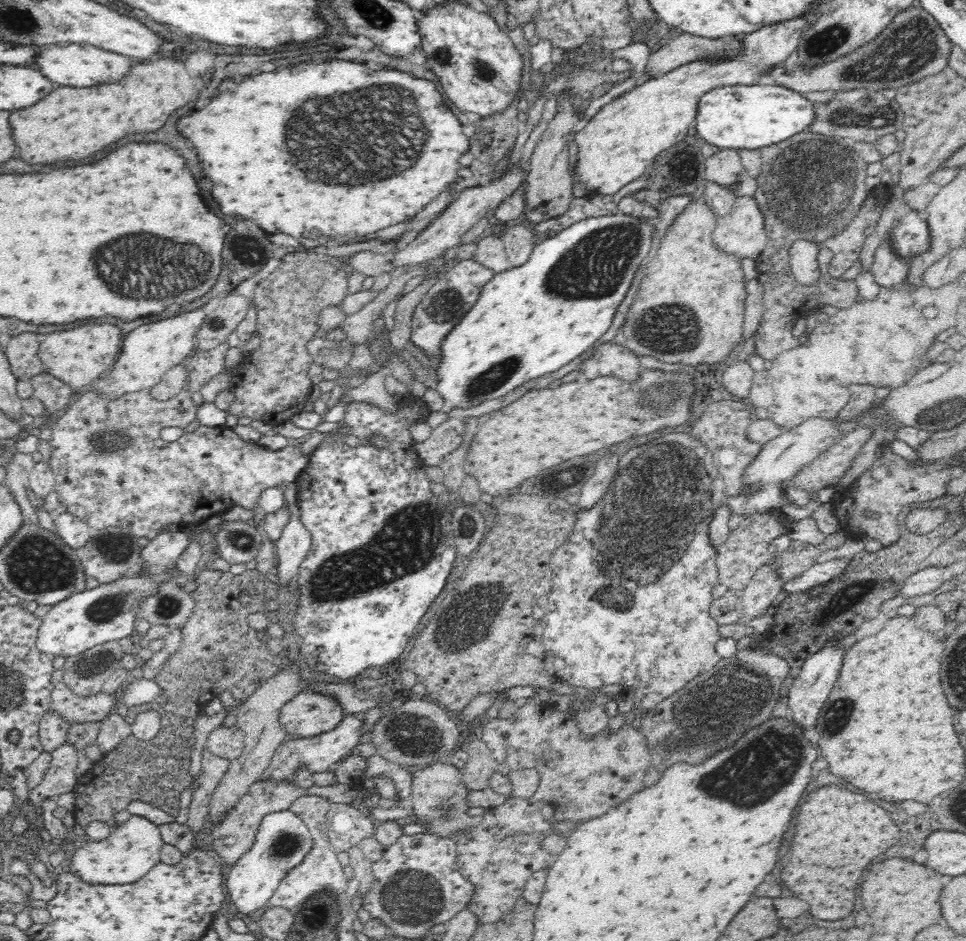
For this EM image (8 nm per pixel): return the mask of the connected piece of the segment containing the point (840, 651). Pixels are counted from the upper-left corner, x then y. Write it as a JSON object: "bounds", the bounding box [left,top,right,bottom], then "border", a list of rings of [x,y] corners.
{"bounds":[788,639,844,728],"border":[[[836,639],[834,642],[826,642],[822,650],[818,650],[816,654],[812,654],[796,680],[800,680],[802,684],[792,684],[790,688],[790,696],[788,696],[788,706],[790,710],[794,712],[794,720],[802,726],[802,728],[810,728],[812,724],[816,724],[816,718],[820,714],[820,708],[824,706],[824,702],[828,700],[832,688],[834,688],[834,682],[838,680],[838,674],[840,674],[840,668],[842,668],[842,658],[844,658],[844,646],[842,642]]]}

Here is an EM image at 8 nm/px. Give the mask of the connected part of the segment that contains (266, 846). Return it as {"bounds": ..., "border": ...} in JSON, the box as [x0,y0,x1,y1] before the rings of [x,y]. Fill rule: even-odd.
{"bounds":[225,810,313,919],"border":[[[288,810],[266,814],[260,821],[250,850],[244,853],[236,864],[227,868],[225,886],[238,914],[248,919],[257,909],[262,908],[275,893],[283,876],[286,876],[292,867],[301,863],[313,844],[308,826],[294,812]]]}

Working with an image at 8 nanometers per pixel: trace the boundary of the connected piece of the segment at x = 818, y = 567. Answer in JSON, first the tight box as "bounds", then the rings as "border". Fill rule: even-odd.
{"bounds":[783,557,850,595],"border":[[[848,557],[836,558],[823,563],[816,563],[808,570],[800,573],[795,579],[787,580],[783,583],[783,589],[788,595],[793,593],[808,592],[809,588],[832,580],[835,576],[840,576],[845,571],[850,562]]]}

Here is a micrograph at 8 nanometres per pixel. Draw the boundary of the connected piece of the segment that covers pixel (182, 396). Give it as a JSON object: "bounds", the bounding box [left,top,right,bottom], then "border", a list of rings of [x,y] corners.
{"bounds":[48,389,311,540],"border":[[[85,389],[82,394],[75,395],[66,408],[59,413],[59,418],[55,422],[48,424],[52,429],[52,435],[49,439],[52,457],[48,461],[48,464],[56,478],[55,492],[59,495],[60,504],[68,509],[67,513],[71,513],[83,522],[86,522],[94,534],[107,527],[117,527],[119,531],[125,531],[134,539],[146,537],[149,540],[154,540],[170,524],[179,524],[183,528],[191,528],[192,531],[193,527],[211,518],[211,516],[220,514],[220,512],[232,509],[235,506],[253,510],[258,507],[258,500],[260,500],[260,496],[264,490],[273,487],[284,487],[287,483],[295,482],[298,476],[301,476],[302,472],[305,472],[311,458],[311,453],[304,454],[301,446],[288,445],[280,450],[270,451],[270,449],[262,447],[262,445],[254,441],[240,439],[234,429],[226,427],[226,425],[222,427],[200,425],[194,428],[194,430],[188,430],[188,432],[182,434],[174,442],[167,442],[161,439],[159,432],[162,428],[178,426],[182,430],[186,430],[186,428],[192,426],[192,422],[196,422],[199,405],[192,399],[191,393],[188,389],[182,389],[175,397],[164,401],[154,399],[152,393],[150,393],[150,389],[142,389],[114,397],[113,399],[110,399],[104,393],[94,391],[94,389]]]}

